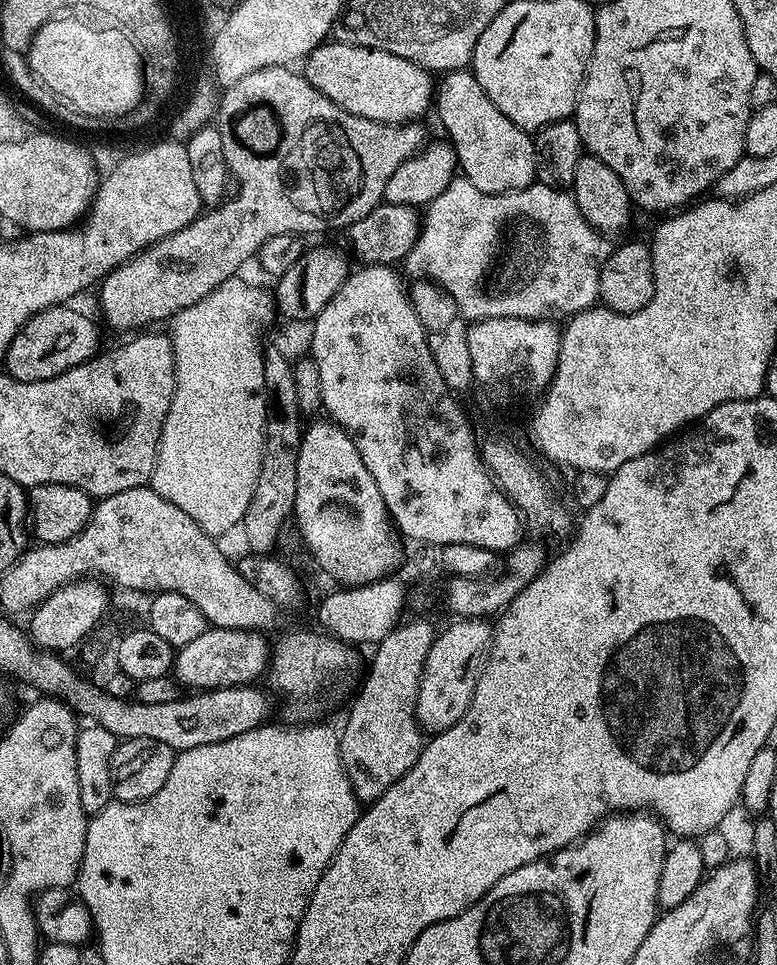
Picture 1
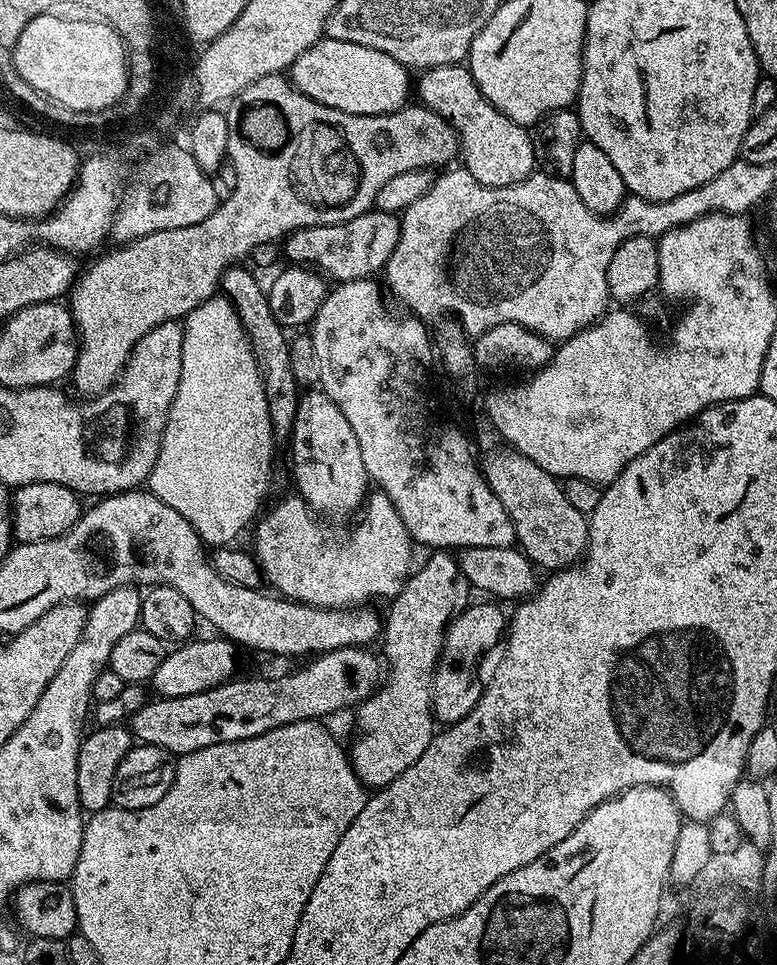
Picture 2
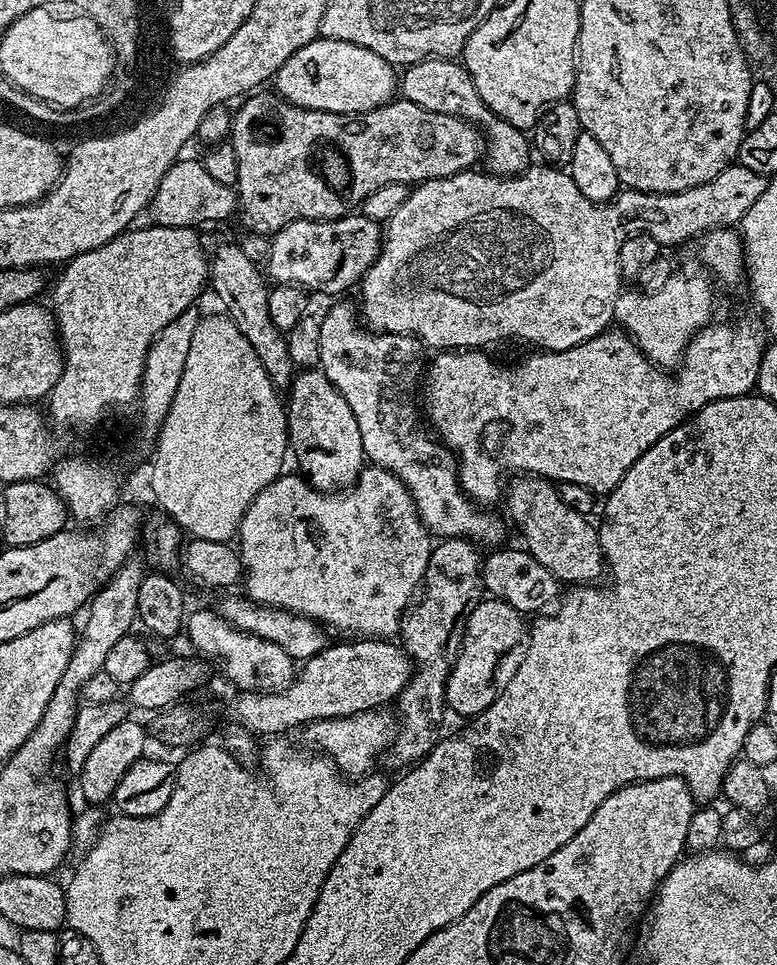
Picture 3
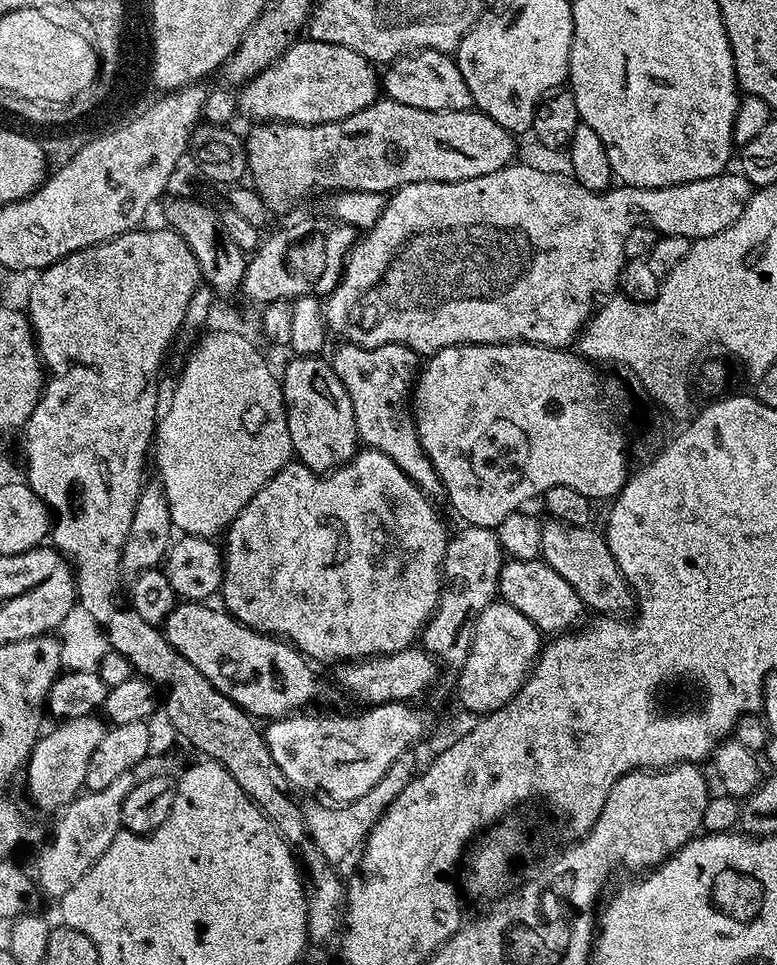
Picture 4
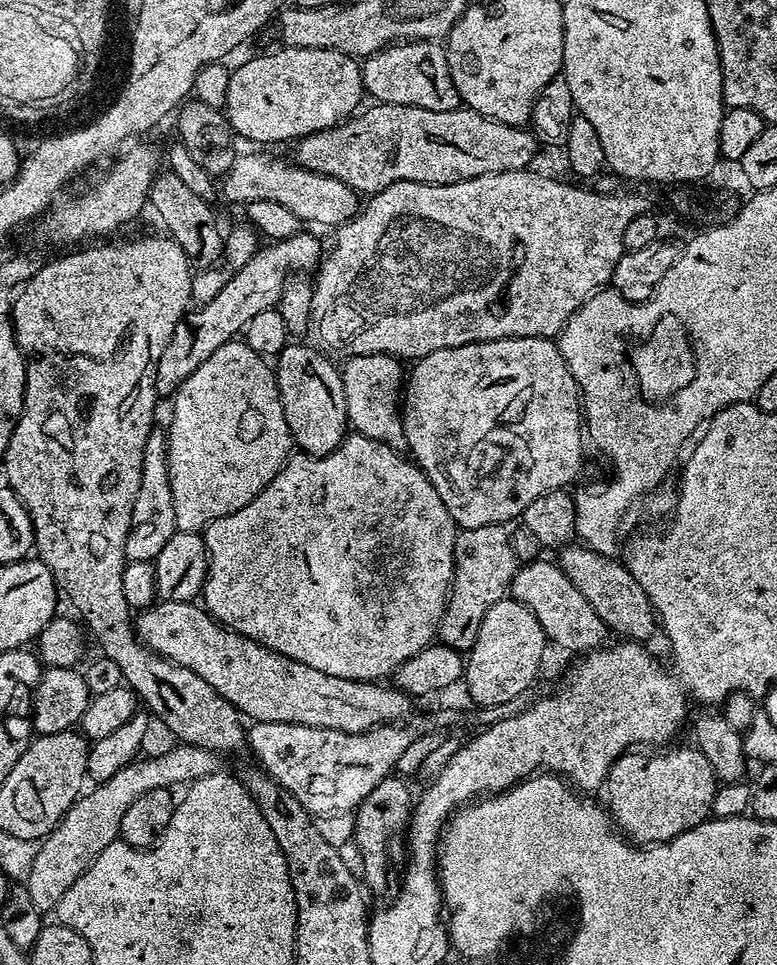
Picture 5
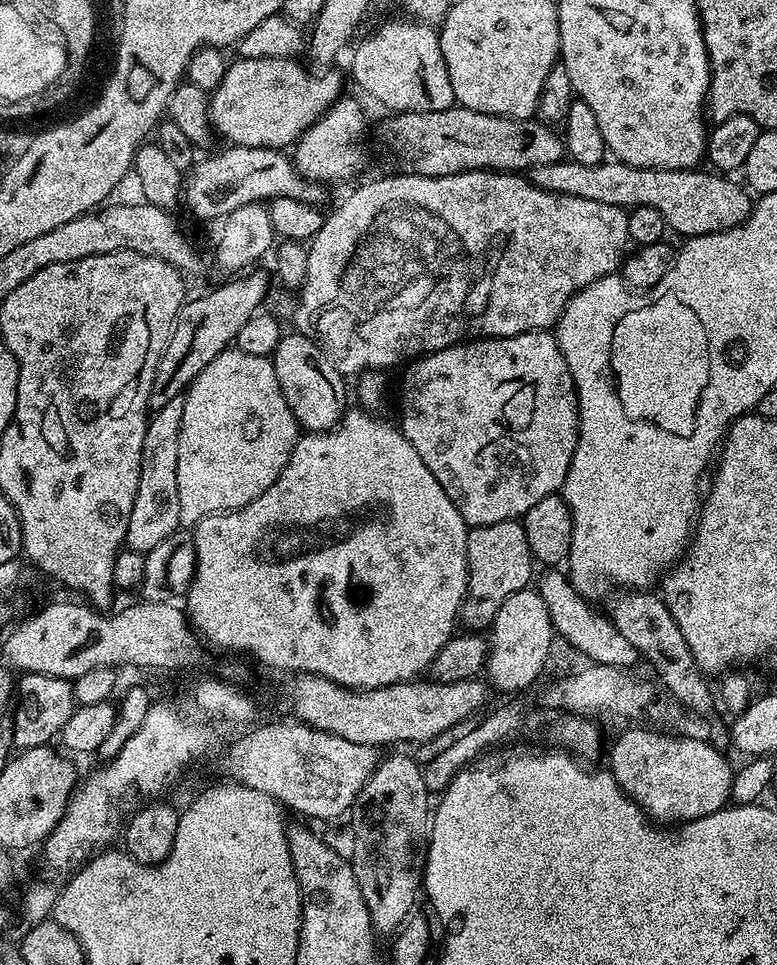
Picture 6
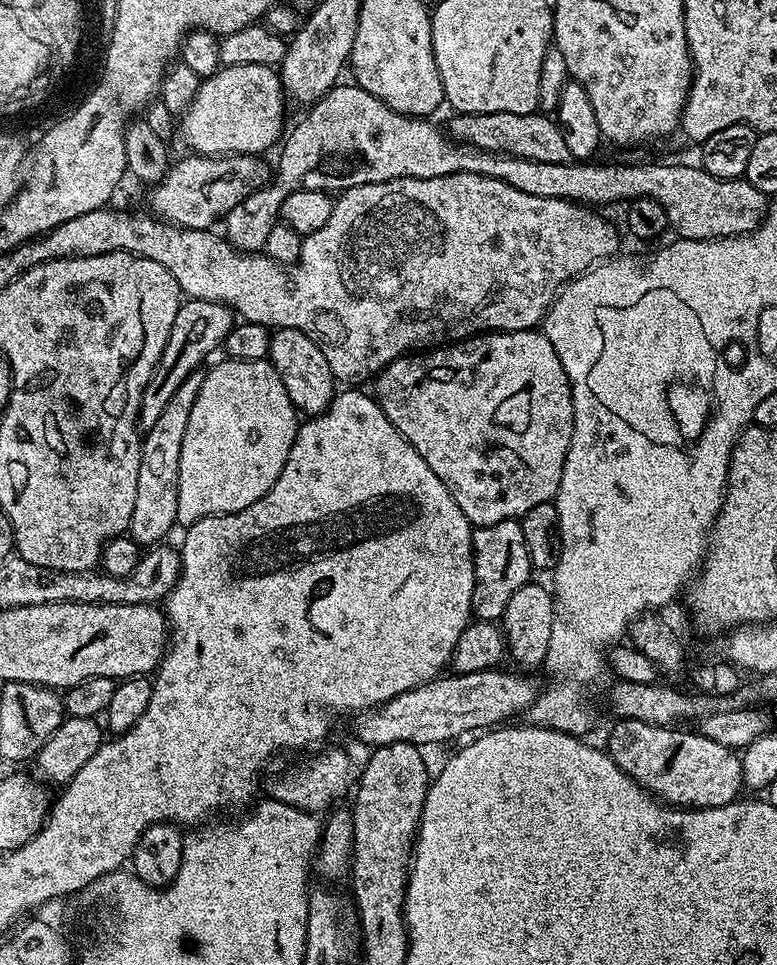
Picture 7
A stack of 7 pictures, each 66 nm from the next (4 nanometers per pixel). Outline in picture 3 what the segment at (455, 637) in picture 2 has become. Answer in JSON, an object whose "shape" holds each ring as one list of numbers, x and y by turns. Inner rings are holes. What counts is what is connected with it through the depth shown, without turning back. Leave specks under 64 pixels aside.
{"shape":[[493,598,481,599,474,606,472,612,467,613,462,629,464,637,460,640,460,653,455,653,448,669,448,681,446,682,446,694,444,703,450,709,453,708,463,718,471,718,482,714,486,706,494,702,498,688,492,685,492,679,496,676,496,667,500,659,515,646,523,641,526,636,525,617,514,606,506,601]]}

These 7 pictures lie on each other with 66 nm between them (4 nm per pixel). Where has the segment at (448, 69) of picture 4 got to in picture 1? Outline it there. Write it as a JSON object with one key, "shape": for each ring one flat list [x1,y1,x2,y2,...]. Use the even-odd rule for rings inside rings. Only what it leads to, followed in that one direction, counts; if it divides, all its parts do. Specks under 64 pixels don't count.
{"shape":[[470,70,458,72,446,72,439,77,434,88,434,113,440,119,442,127,448,131,447,139,452,149,456,152,456,162,459,171,467,180,474,182,478,190,486,194,498,194,499,192,513,192,519,188,525,188,527,184,537,179,536,146,533,137,524,129,519,128,494,102,490,102,490,94,478,86,478,78]]}

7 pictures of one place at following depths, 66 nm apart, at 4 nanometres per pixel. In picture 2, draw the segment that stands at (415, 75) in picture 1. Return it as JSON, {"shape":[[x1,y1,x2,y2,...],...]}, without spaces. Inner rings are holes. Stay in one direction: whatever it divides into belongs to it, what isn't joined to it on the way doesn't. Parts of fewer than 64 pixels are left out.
{"shape":[[322,38,310,50,306,50,292,63,290,79,306,98,346,114,373,116,390,114,409,103,409,69,399,64,382,50,370,50,370,46,358,46,354,42,338,42]]}

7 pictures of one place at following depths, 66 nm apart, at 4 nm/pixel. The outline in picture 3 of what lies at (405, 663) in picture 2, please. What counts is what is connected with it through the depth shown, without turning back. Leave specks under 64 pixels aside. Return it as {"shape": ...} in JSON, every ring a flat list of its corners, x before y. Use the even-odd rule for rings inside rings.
{"shape":[[441,539,430,554,422,591,400,622,398,640,412,659,414,671,394,701,394,708,400,711,398,727,386,752,386,759,399,770,423,760,436,745,436,723,440,720,436,708,445,707,444,695,450,667,448,643,452,640,452,631,463,629,466,613,472,612,482,599,480,552,481,549,470,540]]}

